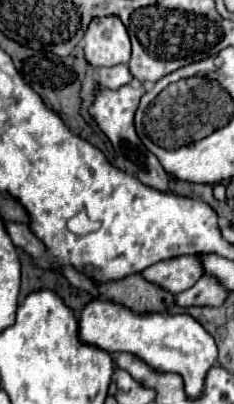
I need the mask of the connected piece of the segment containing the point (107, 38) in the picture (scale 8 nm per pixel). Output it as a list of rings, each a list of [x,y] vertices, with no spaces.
[[[117,17],[91,21],[85,33],[85,59],[93,67],[127,65],[131,59],[131,41],[125,25]]]

